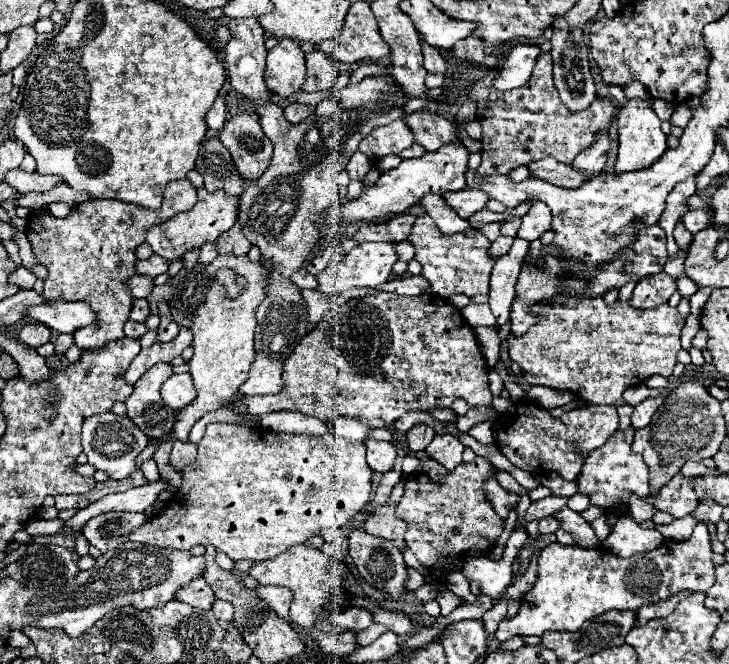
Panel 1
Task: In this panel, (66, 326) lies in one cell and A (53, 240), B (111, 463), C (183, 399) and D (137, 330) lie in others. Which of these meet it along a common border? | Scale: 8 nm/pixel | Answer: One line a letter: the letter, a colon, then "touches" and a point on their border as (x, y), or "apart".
A: touches (82, 301)
B: apart
C: apart
D: apart

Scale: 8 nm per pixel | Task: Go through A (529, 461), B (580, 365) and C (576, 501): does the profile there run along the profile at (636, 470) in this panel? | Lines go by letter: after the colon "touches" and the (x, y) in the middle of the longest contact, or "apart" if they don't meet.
A: touches (592, 451)
B: apart
C: touches (586, 495)

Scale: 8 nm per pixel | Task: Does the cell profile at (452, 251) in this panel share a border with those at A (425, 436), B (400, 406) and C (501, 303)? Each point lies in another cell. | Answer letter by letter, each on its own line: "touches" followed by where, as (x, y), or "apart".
A: apart
B: touches (439, 295)
C: touches (489, 278)

